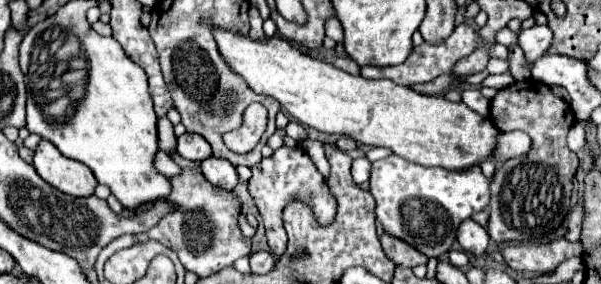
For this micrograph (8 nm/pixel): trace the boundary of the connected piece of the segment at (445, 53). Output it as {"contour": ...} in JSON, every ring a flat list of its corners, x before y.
{"contour":[[461,23,455,27,453,35,445,39,445,43,441,45,429,45,429,43,423,43,419,47,413,49,413,53,409,55,409,61,405,61,405,65,395,65,395,67,361,67,359,75,365,77,365,79,391,79,395,81,397,85,403,85,403,87,409,87,409,85,415,85,415,83,429,83,433,81,435,77,443,75,443,73,451,73,453,71,453,65,467,57,473,49,477,49,477,45,481,45,481,41,477,41,477,33,471,29,471,25,467,23]]}

